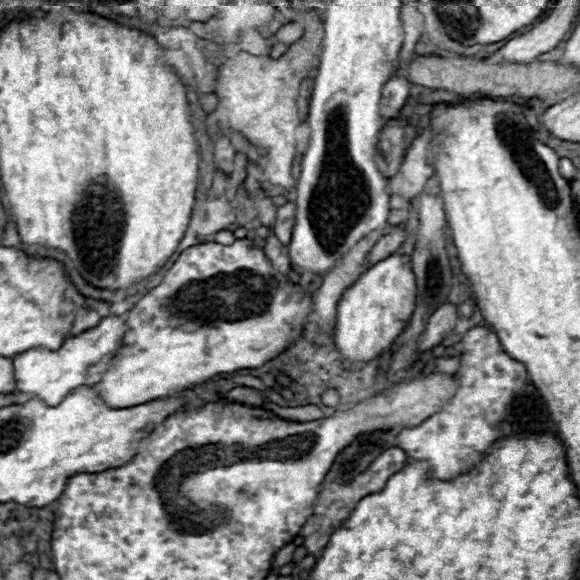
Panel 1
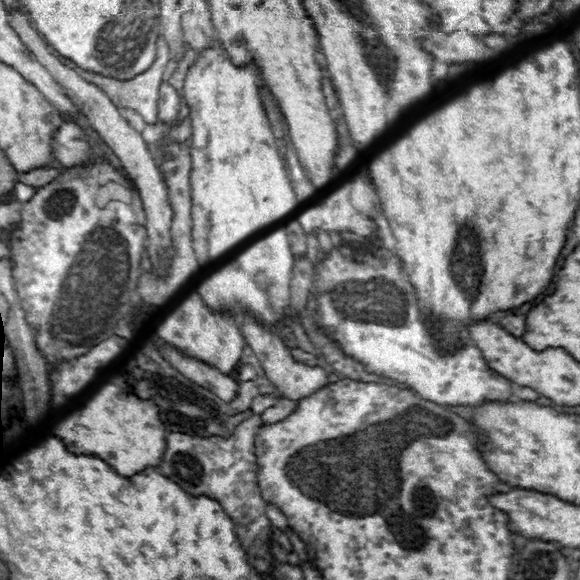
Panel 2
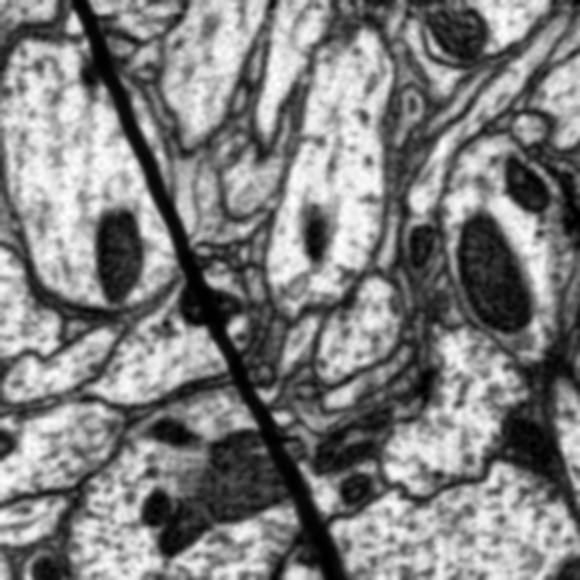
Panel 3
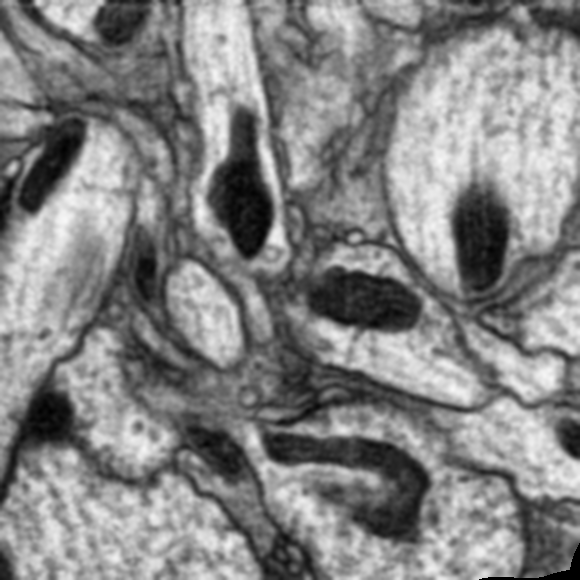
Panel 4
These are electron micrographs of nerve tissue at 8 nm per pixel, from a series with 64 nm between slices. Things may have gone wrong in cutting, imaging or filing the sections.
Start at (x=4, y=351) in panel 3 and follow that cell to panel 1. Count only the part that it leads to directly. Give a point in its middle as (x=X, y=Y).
(x=23, y=302)

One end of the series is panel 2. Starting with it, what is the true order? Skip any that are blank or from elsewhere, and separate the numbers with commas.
2, 3, 4, 1

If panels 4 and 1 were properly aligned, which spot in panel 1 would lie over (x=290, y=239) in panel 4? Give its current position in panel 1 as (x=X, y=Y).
(x=289, y=239)

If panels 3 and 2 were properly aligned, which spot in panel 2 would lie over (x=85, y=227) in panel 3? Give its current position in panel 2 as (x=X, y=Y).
(x=501, y=223)

